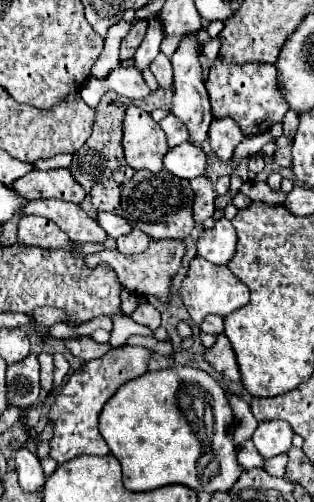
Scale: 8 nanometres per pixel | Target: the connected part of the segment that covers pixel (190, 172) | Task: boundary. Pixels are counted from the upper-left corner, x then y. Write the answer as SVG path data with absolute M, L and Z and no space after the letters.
M186 141L166 153L164 167L176 177L194 179L194 177L200 177L206 173L208 155L200 147Z

